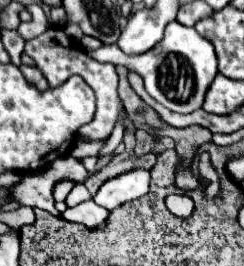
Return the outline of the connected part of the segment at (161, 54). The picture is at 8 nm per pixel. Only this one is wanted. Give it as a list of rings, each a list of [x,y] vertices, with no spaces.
[[[177,22],[167,24],[165,38],[155,48],[143,54],[127,56],[115,44],[101,46],[97,50],[85,50],[85,52],[97,62],[109,62],[115,66],[121,64],[127,70],[137,72],[143,78],[145,90],[151,94],[151,98],[155,98],[159,104],[179,114],[189,114],[199,110],[203,106],[205,92],[209,90],[213,78],[217,76],[217,58],[211,42],[199,36],[195,28],[187,28]]]

